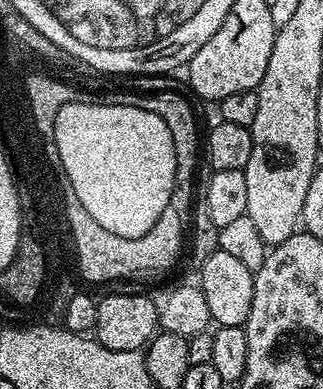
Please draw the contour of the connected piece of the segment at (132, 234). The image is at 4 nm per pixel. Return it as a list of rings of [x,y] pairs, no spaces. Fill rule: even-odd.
[[[94,102],[89,104],[66,104],[61,106],[61,110],[55,119],[55,136],[57,153],[60,154],[61,166],[67,175],[66,183],[77,194],[81,206],[89,210],[89,214],[97,222],[97,226],[102,226],[104,230],[110,230],[113,234],[121,234],[121,238],[141,238],[145,230],[153,227],[153,222],[161,218],[168,211],[167,208],[173,204],[175,195],[175,171],[171,168],[171,140],[167,140],[167,128],[155,120],[155,116],[147,116],[147,112],[135,112],[135,108],[115,108],[111,102]]]

